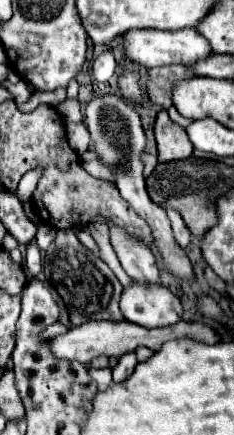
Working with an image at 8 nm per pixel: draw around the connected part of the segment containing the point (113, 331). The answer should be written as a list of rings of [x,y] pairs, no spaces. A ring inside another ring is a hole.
[[[90,321],[90,323],[84,323],[80,327],[72,327],[64,335],[58,335],[58,337],[50,339],[50,351],[58,359],[70,359],[70,361],[74,359],[74,361],[80,361],[80,363],[88,363],[92,357],[98,357],[98,355],[120,357],[128,351],[134,351],[140,345],[150,347],[152,351],[158,351],[166,341],[172,341],[172,339],[192,339],[192,341],[208,343],[208,345],[218,343],[218,335],[208,325],[196,323],[196,321],[192,321],[192,323],[180,321],[178,325],[170,325],[170,327],[162,327],[162,329],[146,329],[146,327],[128,323],[128,321],[122,321],[122,323]]]

